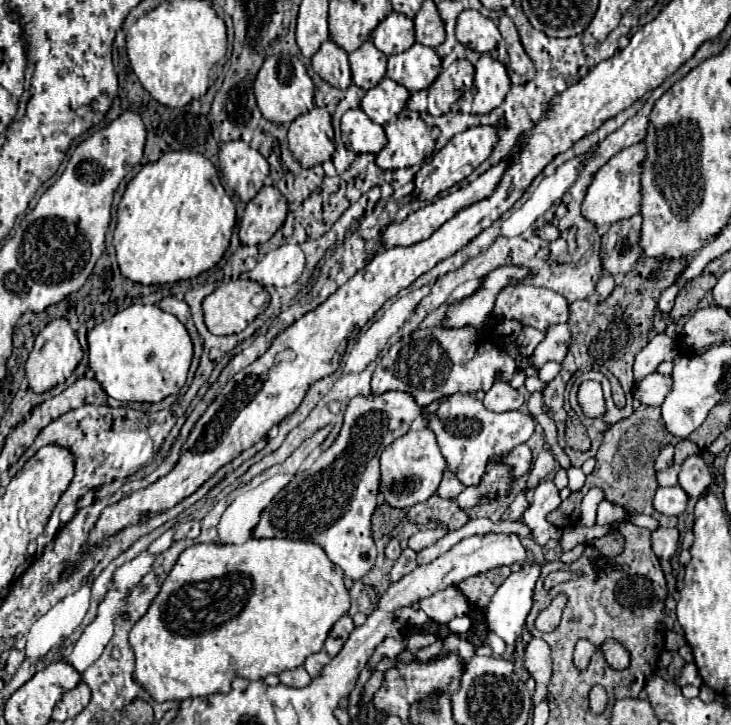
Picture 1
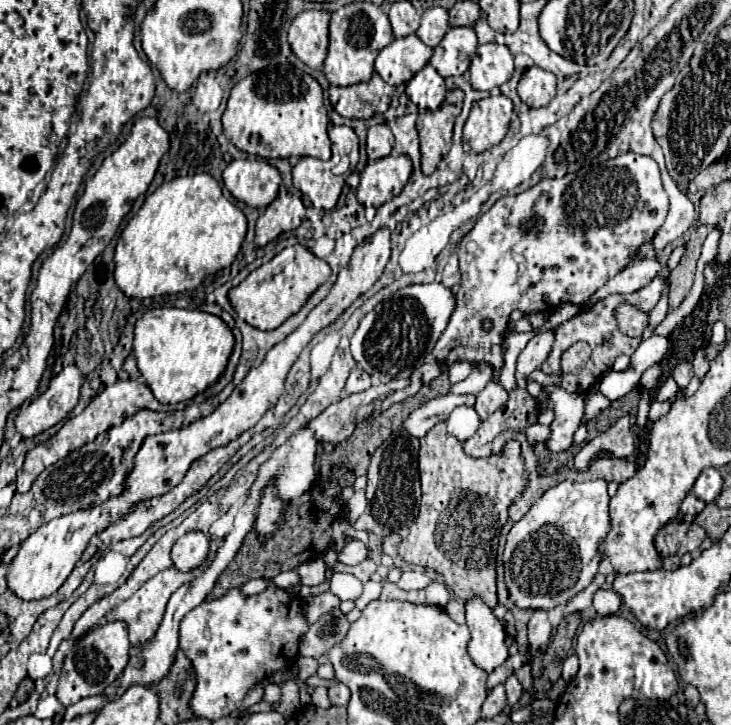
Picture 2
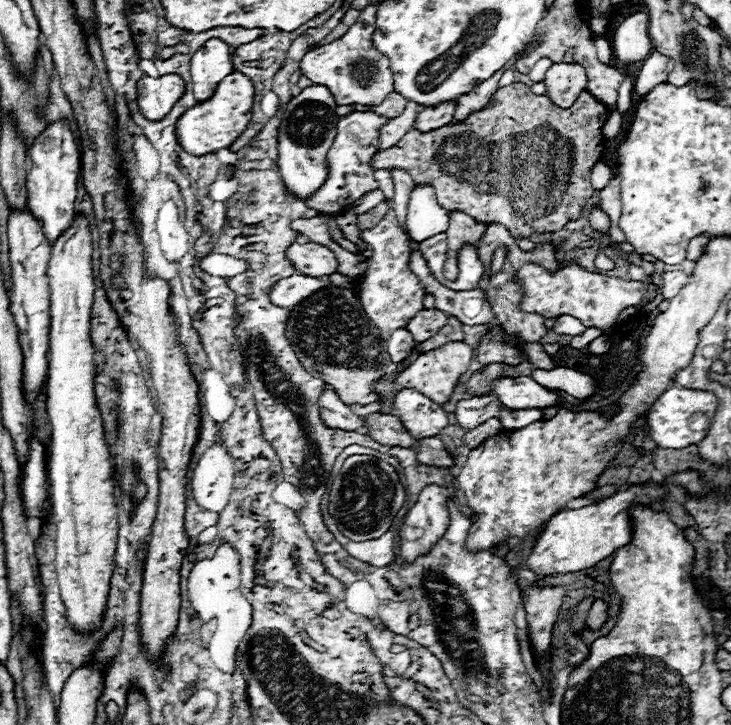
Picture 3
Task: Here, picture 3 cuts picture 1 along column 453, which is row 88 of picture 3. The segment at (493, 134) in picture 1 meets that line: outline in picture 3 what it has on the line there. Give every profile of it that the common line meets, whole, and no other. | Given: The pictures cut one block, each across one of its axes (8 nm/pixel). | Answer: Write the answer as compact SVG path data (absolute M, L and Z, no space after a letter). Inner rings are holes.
M178 74L160 78L144 76L138 82L138 106L148 120L162 120L172 106L184 96L186 82Z

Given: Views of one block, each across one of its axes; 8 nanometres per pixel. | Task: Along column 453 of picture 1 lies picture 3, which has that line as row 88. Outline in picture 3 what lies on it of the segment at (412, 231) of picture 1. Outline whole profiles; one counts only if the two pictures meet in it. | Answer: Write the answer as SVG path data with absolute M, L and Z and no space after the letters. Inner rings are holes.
M212 38L202 48L198 48L190 62L190 74L192 74L192 92L198 102L208 100L214 96L214 88L234 72L234 66L230 64L230 52L228 44Z

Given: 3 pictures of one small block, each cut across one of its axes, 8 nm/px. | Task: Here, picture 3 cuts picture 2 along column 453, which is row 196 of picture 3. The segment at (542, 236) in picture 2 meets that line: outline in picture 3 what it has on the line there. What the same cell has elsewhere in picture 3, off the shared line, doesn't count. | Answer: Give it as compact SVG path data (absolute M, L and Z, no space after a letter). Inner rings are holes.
M352 112L350 116L340 118L338 122L338 136L334 140L334 146L328 152L328 168L330 176L326 184L306 202L308 208L314 208L324 214L338 214L344 208L350 208L356 200L366 196L372 190L378 190L378 182L374 180L374 168L372 158L380 144L380 130L388 122L388 116L376 114L376 112Z

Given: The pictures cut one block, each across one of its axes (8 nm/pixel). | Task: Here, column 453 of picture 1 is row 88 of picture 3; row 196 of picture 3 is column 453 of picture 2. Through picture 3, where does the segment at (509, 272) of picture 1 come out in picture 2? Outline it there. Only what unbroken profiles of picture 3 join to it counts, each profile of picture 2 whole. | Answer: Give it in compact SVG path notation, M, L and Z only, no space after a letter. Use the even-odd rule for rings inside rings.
M440 282L400 288L394 296L380 302L380 306L374 306L374 310L362 318L352 336L352 356L356 364L380 382L412 376L412 372L418 370L434 350L454 306L456 300L452 290Z

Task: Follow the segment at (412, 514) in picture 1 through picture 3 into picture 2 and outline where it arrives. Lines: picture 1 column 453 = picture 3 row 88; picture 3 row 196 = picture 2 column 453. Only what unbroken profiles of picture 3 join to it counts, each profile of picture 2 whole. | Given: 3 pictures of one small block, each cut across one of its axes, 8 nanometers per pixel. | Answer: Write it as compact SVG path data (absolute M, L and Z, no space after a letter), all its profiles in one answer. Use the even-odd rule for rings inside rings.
M446 422L436 424L420 439L420 480L422 480L422 506L418 520L410 534L400 544L400 556L410 564L434 568L462 600L482 598L490 608L496 606L496 548L500 528L508 520L508 506L516 502L526 486L526 470L520 460L520 446L516 440L506 444L506 450L488 458L468 458L462 444L448 434Z

